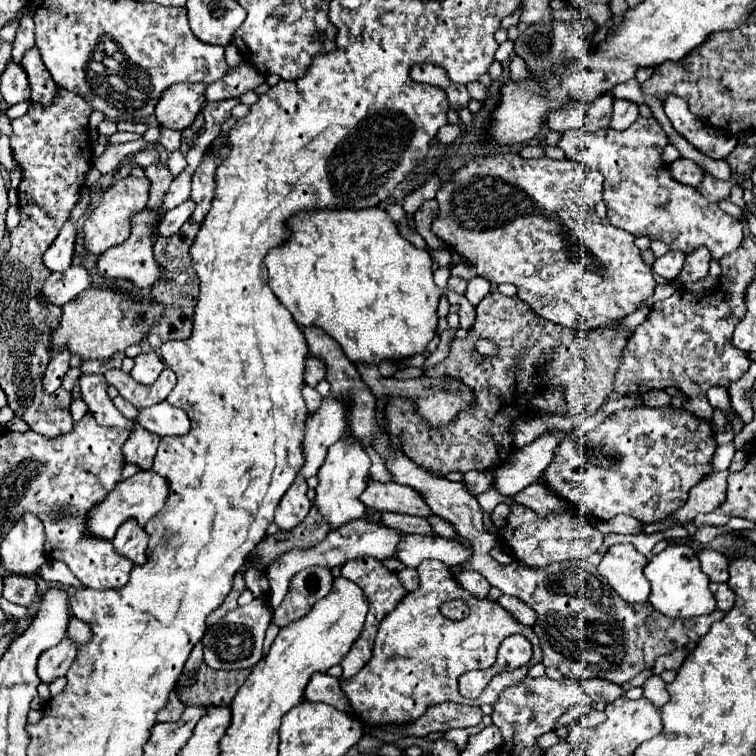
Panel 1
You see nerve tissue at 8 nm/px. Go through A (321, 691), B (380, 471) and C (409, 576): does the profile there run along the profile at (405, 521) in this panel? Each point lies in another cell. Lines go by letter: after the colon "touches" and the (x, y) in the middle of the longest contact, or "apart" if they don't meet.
A: apart
B: apart
C: apart

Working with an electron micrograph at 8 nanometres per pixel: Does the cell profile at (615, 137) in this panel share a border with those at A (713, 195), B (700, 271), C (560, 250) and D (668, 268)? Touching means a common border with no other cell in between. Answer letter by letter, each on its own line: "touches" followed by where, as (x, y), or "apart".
A: touches (704, 197)
B: touches (699, 247)
C: touches (592, 169)
D: touches (679, 250)

